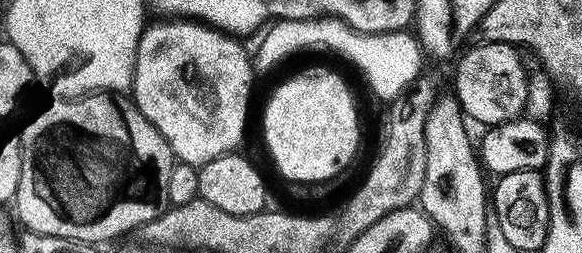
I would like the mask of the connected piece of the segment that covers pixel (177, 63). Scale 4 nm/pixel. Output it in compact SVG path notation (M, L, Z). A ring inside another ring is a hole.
M163 18L158 21L160 24L144 27L143 36L139 39L139 49L135 55L135 83L133 85L133 99L141 114L157 126L157 130L169 142L171 151L175 153L180 161L187 164L202 166L213 158L225 156L236 151L235 148L243 140L243 131L247 128L247 103L251 100L251 76L253 77L252 57L249 52L242 48L240 41L233 35L218 31L212 27L204 26L193 19L184 18Z

